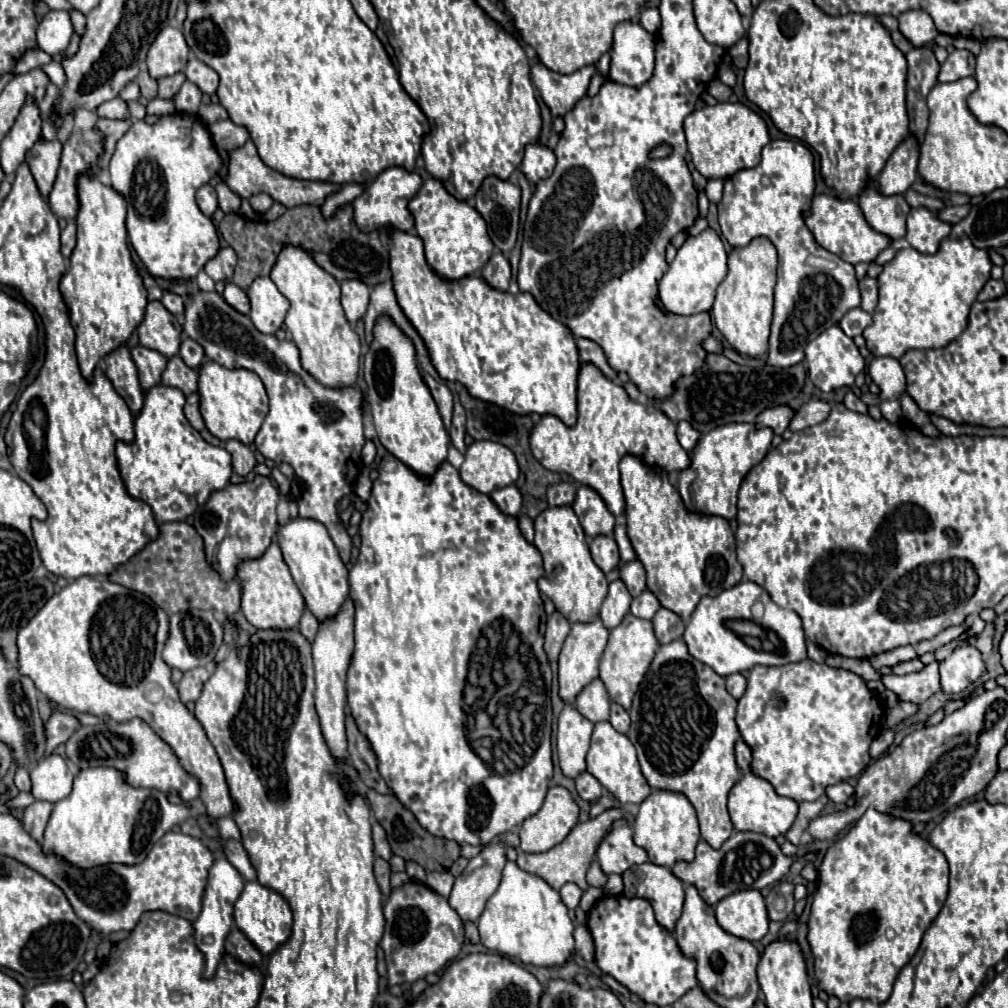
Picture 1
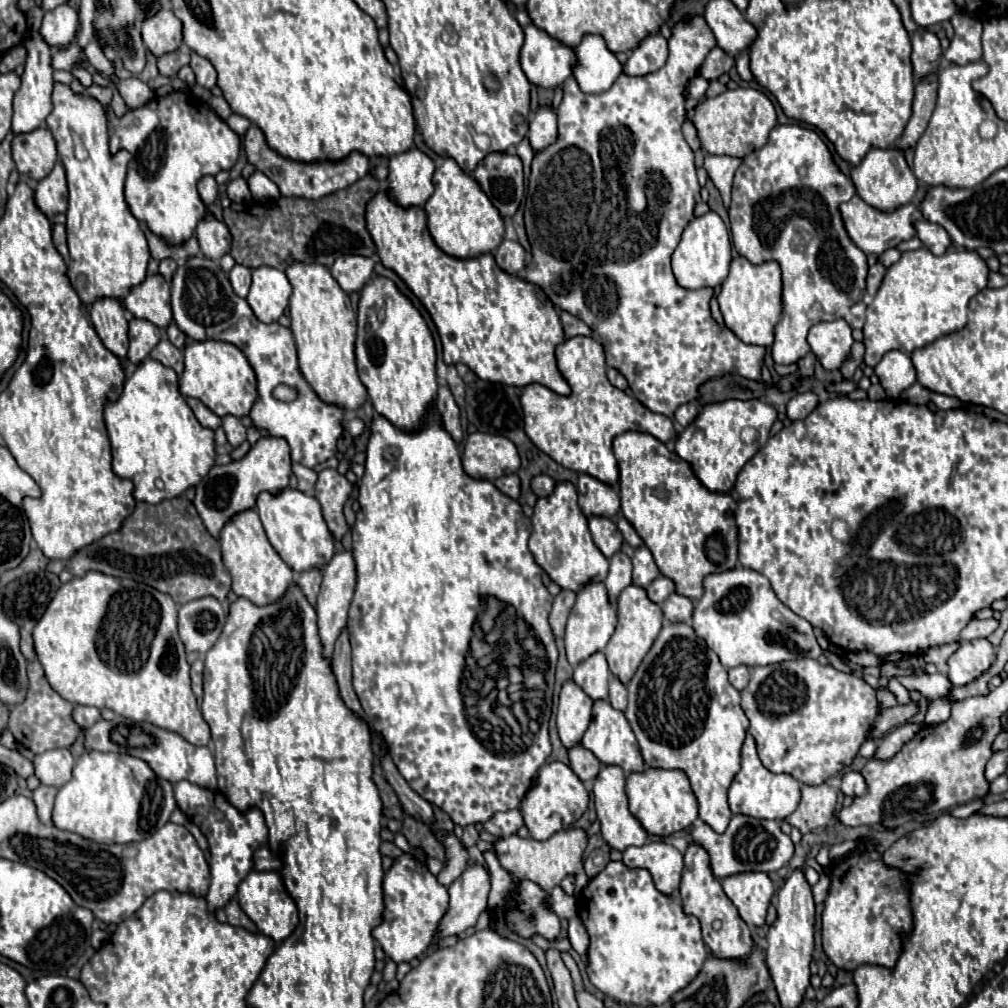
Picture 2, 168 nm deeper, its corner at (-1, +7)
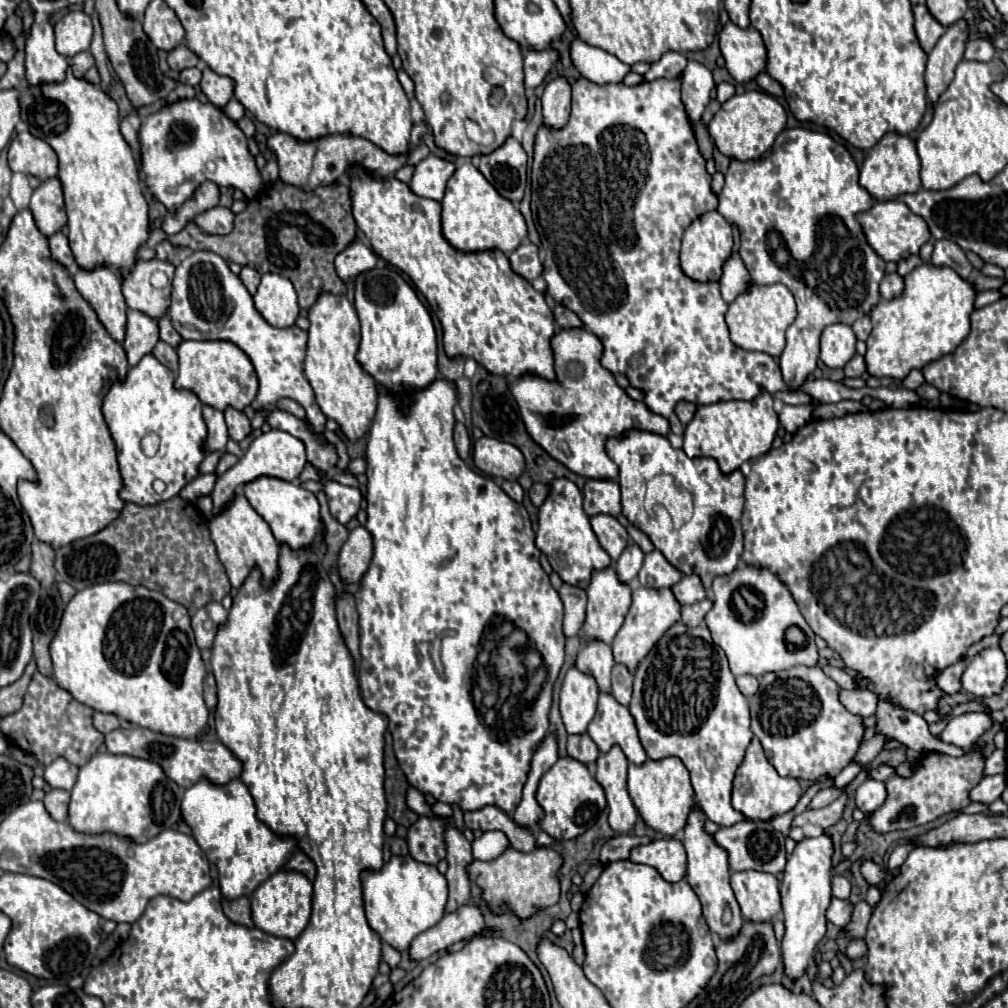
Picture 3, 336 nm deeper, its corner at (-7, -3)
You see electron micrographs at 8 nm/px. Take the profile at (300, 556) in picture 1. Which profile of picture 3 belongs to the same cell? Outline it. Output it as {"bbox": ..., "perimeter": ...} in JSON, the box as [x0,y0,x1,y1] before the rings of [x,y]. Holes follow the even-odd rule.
{"bbox":[245,477,323,551],"perimeter":[[[259,477],[259,481],[251,481],[245,489],[245,497],[249,499],[251,507],[265,519],[271,527],[279,545],[287,545],[293,551],[301,549],[315,549],[323,537],[323,521],[319,515],[317,497],[303,487],[289,483],[289,481],[275,481],[273,477]]]}

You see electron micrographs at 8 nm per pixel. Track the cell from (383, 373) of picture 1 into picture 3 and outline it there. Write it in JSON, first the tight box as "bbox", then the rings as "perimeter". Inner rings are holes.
{"bbox":[355,259,437,399],"perimeter":[[[379,259],[371,273],[361,273],[355,279],[355,309],[361,321],[357,361],[375,379],[379,391],[407,399],[437,379],[437,339],[431,315],[417,293],[399,271],[387,267],[391,265]]]}

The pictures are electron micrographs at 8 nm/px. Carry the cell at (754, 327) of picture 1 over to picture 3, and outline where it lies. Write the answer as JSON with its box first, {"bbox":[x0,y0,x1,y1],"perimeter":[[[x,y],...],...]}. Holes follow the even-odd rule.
{"bbox":[725,283,797,357],"perimeter":[[[751,283],[727,309],[725,321],[731,333],[731,341],[747,351],[763,351],[771,357],[779,357],[785,349],[785,329],[793,323],[797,311],[791,291],[783,283],[759,285]]]}

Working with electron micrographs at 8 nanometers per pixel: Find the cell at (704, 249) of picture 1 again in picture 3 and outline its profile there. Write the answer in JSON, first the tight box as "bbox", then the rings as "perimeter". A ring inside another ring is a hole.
{"bbox":[681,213,733,283],"perimeter":[[[705,213],[697,217],[685,231],[681,245],[681,269],[683,273],[697,283],[715,283],[723,275],[723,265],[731,257],[733,251],[733,231],[731,225],[717,213]]]}

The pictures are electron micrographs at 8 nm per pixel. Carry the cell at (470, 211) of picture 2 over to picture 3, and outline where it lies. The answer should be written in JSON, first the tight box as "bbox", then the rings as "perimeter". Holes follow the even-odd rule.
{"bbox":[441,163,527,255],"perimeter":[[[463,163],[461,167],[455,169],[451,179],[447,181],[441,207],[443,207],[441,213],[443,237],[457,251],[479,253],[499,249],[505,255],[509,255],[527,237],[527,225],[523,215],[511,205],[511,201],[503,201],[503,197],[495,193],[495,187],[471,163]]]}

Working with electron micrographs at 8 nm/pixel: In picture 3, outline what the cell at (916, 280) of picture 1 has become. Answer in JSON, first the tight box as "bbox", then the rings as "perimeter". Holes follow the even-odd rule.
{"bbox":[867,263,975,379],"perimeter":[[[923,263],[915,267],[909,275],[905,275],[905,289],[899,297],[891,301],[881,301],[871,311],[873,331],[867,339],[867,371],[875,377],[893,377],[903,379],[911,369],[923,369],[927,363],[953,353],[953,349],[967,337],[969,333],[969,315],[975,307],[975,285],[959,277],[951,267],[937,267],[931,263]]]}

